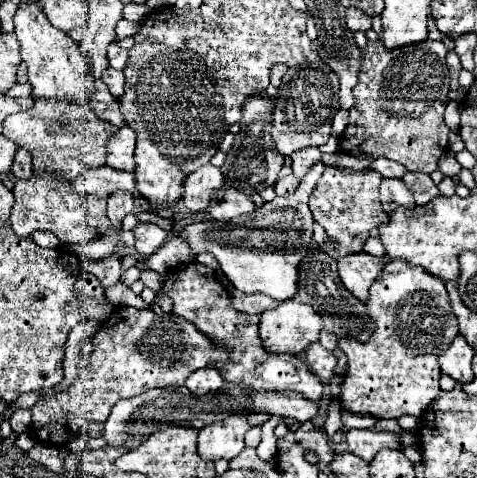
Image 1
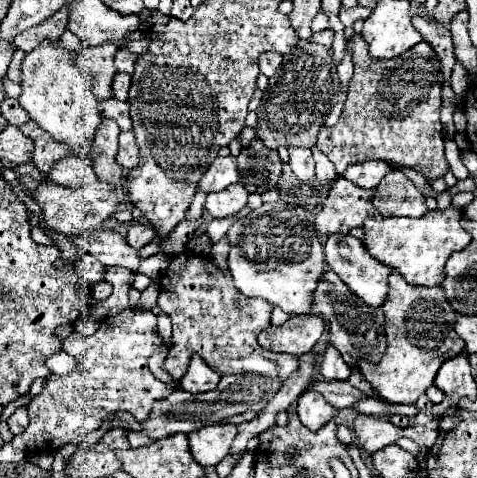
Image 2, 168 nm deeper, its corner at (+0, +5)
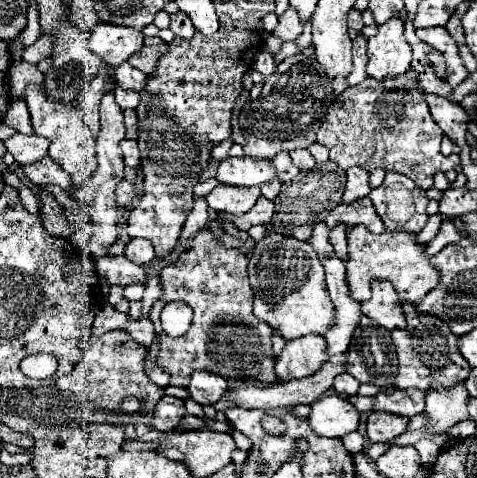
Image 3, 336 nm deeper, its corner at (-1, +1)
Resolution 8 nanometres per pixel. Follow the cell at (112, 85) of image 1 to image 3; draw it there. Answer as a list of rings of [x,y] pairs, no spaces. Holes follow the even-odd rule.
[[[120,85],[114,89],[114,95],[116,95],[116,103],[122,107],[122,109],[136,109],[136,105],[140,103],[140,95],[132,89],[122,89]]]

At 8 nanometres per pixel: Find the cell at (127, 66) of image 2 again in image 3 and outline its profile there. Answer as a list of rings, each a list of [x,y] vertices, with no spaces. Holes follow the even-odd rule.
[[[124,61],[120,67],[116,67],[114,73],[116,73],[118,85],[122,85],[126,89],[140,91],[144,87],[144,83],[146,83],[146,75],[142,71],[138,71],[136,67],[132,67],[128,61]]]

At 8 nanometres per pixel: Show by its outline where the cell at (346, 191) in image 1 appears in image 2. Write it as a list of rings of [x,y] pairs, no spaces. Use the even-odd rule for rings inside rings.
[[[339,177],[329,191],[327,203],[317,211],[315,229],[319,233],[343,233],[347,235],[349,229],[361,227],[363,221],[375,213],[373,209],[373,195],[375,189],[363,189]]]

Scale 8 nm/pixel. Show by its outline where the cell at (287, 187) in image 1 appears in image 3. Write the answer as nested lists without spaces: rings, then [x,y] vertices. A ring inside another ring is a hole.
[[[260,197],[258,201],[256,201],[256,205],[248,211],[248,213],[244,213],[244,215],[240,215],[240,217],[232,217],[232,215],[220,215],[218,213],[218,217],[220,217],[220,221],[222,219],[230,219],[238,229],[242,229],[242,231],[248,231],[252,225],[264,225],[264,223],[268,223],[270,219],[272,219],[272,215],[274,215],[274,203],[272,201],[268,201],[266,197]]]

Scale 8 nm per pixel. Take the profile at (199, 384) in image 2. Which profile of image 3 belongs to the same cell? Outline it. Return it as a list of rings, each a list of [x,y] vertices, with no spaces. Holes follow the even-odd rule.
[[[194,371],[192,381],[188,385],[190,397],[200,403],[200,405],[210,405],[216,403],[226,391],[226,379],[216,377],[214,373],[204,373],[204,371]]]

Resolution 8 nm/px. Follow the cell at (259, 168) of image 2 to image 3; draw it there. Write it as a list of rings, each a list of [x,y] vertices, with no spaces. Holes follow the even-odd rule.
[[[274,179],[274,181],[270,181],[270,183],[264,183],[260,187],[261,194],[266,197],[266,199],[270,199],[270,201],[274,201],[276,199],[276,195],[280,193],[280,181],[278,179]]]

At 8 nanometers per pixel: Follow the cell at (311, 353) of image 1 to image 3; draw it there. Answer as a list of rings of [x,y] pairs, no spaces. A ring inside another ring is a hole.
[[[340,373],[334,379],[334,389],[342,395],[354,395],[354,393],[358,393],[358,387],[360,387],[360,383],[350,373]]]

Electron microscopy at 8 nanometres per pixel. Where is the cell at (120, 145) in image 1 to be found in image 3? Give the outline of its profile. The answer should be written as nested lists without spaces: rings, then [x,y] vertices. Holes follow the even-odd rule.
[[[134,139],[120,141],[120,149],[124,153],[126,167],[138,167],[140,165],[140,151],[138,151],[138,143]]]

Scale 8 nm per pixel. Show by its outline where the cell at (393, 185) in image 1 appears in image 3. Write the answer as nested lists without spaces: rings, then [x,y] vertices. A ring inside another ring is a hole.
[[[388,172],[380,187],[368,195],[386,229],[420,233],[428,221],[426,191],[397,172]]]

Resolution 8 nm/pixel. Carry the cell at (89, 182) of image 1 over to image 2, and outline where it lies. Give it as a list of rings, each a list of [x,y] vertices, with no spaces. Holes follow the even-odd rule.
[[[63,157],[51,167],[51,173],[47,179],[63,187],[79,187],[85,183],[95,183],[97,175],[93,173],[91,159]]]

